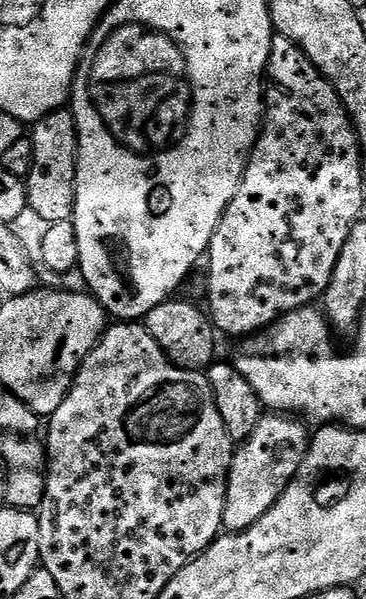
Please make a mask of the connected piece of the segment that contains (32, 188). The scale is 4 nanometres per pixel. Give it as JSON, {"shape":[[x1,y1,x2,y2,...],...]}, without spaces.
{"shape":[[64,107,45,115,29,129,31,167,26,173,27,208,43,220,70,221,75,211,75,120]]}

